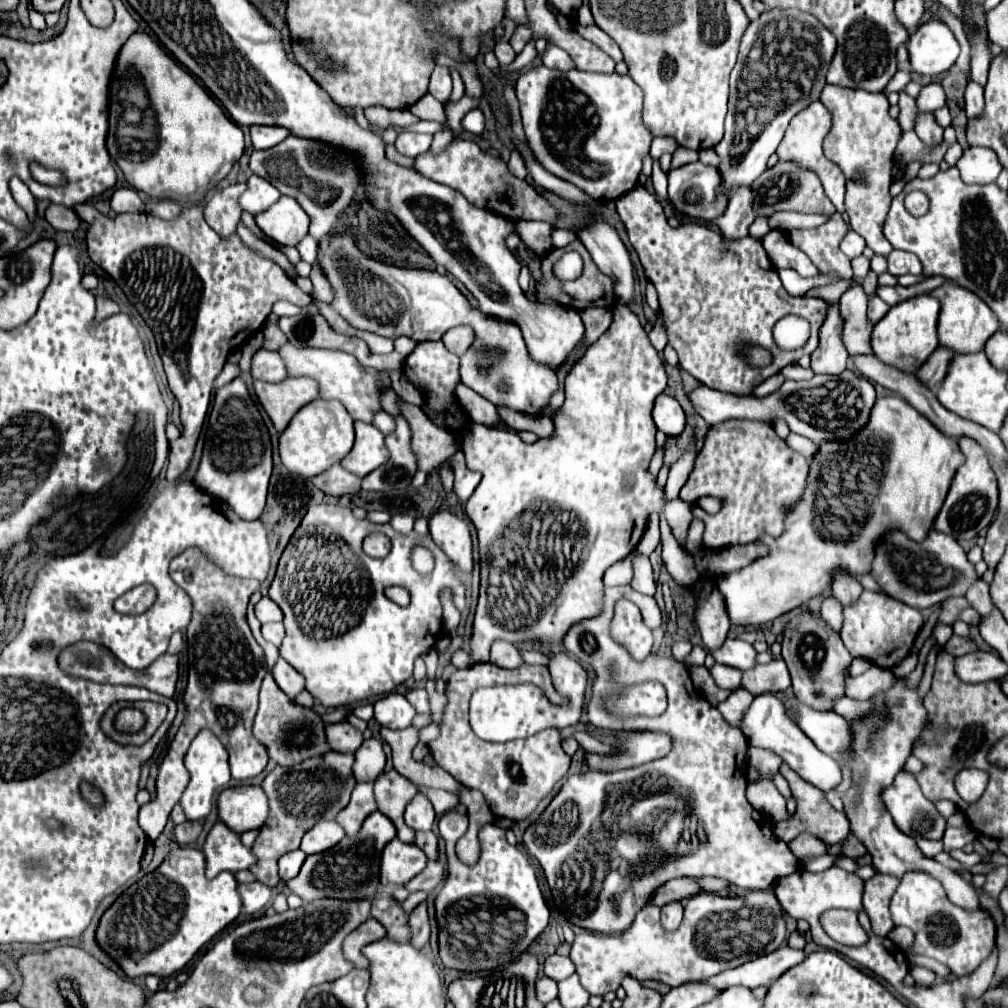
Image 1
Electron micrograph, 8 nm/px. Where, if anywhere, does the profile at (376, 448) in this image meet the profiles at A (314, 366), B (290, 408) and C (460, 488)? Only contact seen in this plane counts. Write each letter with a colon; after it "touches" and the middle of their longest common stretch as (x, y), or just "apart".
A: touches (363, 421)
B: apart
C: apart

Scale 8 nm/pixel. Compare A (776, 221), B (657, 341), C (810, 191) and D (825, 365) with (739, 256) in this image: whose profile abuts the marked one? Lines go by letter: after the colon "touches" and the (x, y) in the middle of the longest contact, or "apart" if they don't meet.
A: apart
B: touches (663, 325)
C: touches (732, 240)
D: touches (820, 329)

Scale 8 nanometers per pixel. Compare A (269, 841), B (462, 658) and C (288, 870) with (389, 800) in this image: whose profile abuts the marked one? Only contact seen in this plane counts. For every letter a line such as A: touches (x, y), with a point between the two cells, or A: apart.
A: apart
B: apart
C: apart

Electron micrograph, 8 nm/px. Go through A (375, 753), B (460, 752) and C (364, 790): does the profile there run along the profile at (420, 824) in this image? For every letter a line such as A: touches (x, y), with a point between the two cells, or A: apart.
A: apart
B: apart
C: apart

